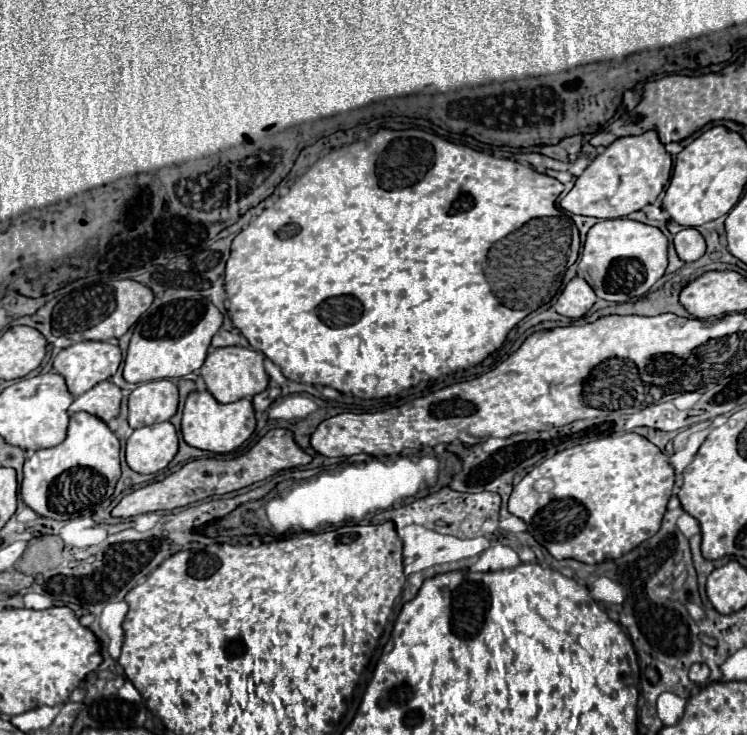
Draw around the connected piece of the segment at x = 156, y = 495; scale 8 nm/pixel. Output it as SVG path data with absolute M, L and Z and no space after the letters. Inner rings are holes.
M270 429L244 455L238 455L232 459L214 459L214 457L194 459L194 461L188 461L186 465L182 465L178 471L164 477L162 481L154 481L150 485L144 485L144 487L124 495L122 501L110 511L110 515L120 517L120 519L130 519L130 517L150 513L150 511L160 511L160 509L170 511L176 507L184 507L184 505L202 501L202 499L212 497L212 495L224 495L224 493L244 489L252 483L258 483L258 481L278 473L278 471L302 467L302 465L308 465L310 461L312 461L312 457L308 453L304 453L294 443L294 437L288 429Z

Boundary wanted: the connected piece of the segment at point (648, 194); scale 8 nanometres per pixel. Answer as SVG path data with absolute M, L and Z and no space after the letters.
M656 131L620 137L584 169L570 193L562 197L560 207L576 215L588 215L598 219L626 217L656 201L656 197L670 179L670 171L672 157L660 143Z

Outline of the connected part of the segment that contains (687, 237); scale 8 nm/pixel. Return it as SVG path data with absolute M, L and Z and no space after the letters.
M682 229L680 233L674 235L674 247L676 247L676 253L682 261L698 261L704 251L706 251L706 243L704 243L704 237L698 233L698 229Z

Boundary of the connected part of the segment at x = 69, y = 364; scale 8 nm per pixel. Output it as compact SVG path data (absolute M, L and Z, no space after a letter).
M80 341L62 349L54 359L54 371L66 379L74 397L96 383L110 379L122 361L118 345L108 341Z

